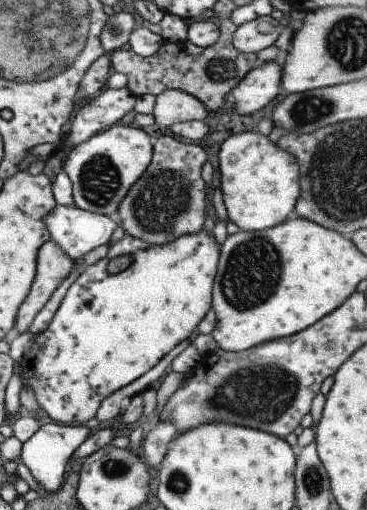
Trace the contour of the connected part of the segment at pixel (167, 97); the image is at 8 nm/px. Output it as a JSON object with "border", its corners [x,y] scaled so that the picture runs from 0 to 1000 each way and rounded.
{"border":[[[458,175],[425,188],[414,229],[420,239],[447,249],[469,241],[553,237],[561,233],[559,208],[501,178]]]}

